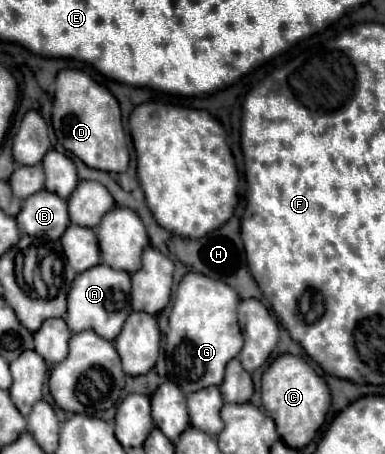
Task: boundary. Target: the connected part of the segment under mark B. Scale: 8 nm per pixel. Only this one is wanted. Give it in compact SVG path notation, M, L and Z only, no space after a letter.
M34 193L22 203L20 213L16 215L16 223L18 229L30 237L60 239L70 223L66 201L56 197L56 193Z

